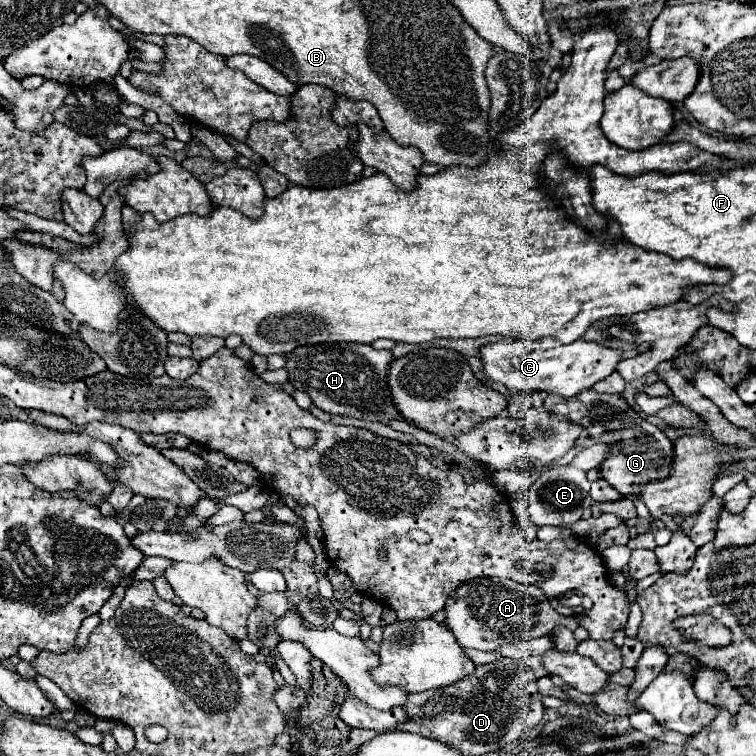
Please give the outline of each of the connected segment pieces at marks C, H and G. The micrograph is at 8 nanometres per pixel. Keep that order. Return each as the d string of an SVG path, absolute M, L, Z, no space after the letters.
M544 338L536 342L526 340L500 340L496 344L486 344L480 350L486 380L502 382L506 388L516 388L520 392L542 390L548 394L576 396L596 382L608 378L620 360L628 358L628 352L608 348L604 344L576 340L572 344L562 344L554 338Z
M314 344L298 346L294 352L284 354L288 380L296 390L306 392L314 406L334 414L350 416L370 422L386 424L390 420L404 420L398 412L390 388L388 388L388 368L394 360L390 350L374 350L370 344Z
M644 422L636 430L634 440L624 440L610 448L612 448L610 456L602 464L602 478L606 478L624 496L638 496L642 486L646 486L648 482L664 480L670 476L670 470L674 464L674 444L654 424Z

